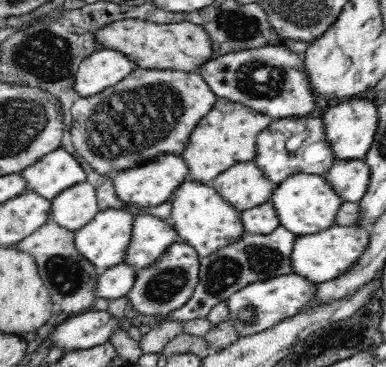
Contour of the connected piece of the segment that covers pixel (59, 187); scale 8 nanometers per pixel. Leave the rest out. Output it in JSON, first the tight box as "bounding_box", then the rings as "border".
{"bounding_box":[22,147,87,199],"border":[[[62,147],[45,153],[36,164],[25,168],[22,173],[27,179],[27,190],[31,189],[49,199],[87,180],[81,164]]]}

